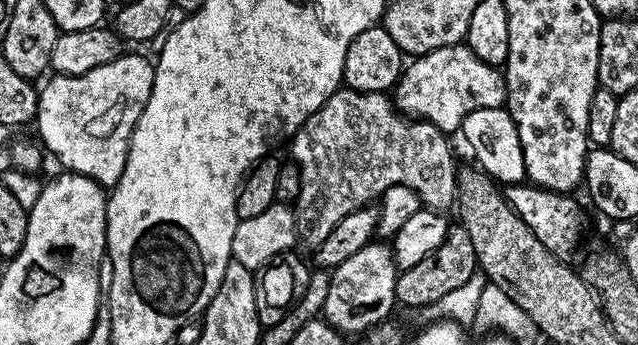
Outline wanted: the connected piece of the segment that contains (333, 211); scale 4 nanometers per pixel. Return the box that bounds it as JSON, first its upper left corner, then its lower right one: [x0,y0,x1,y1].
[291,87,458,247]

